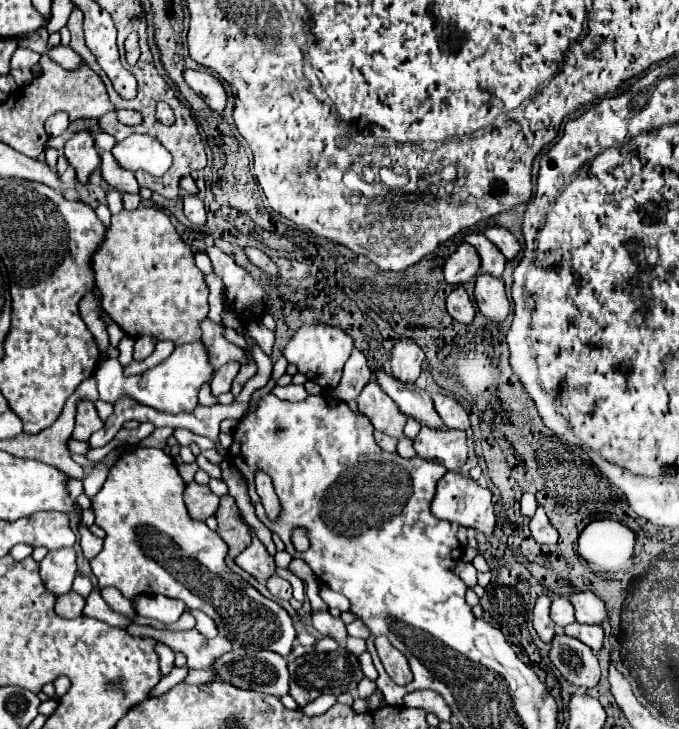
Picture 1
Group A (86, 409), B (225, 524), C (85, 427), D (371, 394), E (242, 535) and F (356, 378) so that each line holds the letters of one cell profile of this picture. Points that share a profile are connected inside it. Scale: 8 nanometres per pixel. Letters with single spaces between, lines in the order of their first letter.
A C
B E
D
F

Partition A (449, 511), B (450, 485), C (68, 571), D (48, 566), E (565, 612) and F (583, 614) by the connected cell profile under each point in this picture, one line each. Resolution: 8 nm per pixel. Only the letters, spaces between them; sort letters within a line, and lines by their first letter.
A B
C D
E
F

